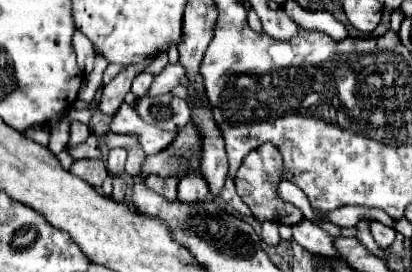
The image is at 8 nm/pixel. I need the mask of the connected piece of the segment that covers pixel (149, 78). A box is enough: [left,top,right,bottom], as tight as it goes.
[132,71,154,97]

